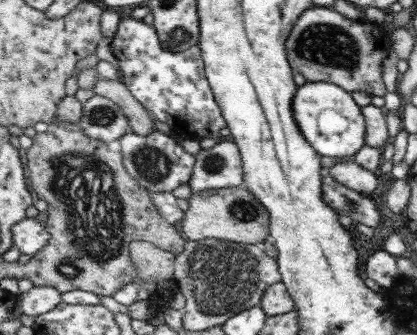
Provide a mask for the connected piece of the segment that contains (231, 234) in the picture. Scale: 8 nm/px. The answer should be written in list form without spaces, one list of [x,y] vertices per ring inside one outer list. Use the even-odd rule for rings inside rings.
[[[243,186],[193,193],[187,201],[189,208],[181,228],[189,240],[200,242],[205,238],[215,238],[235,243],[267,244],[268,211]]]

